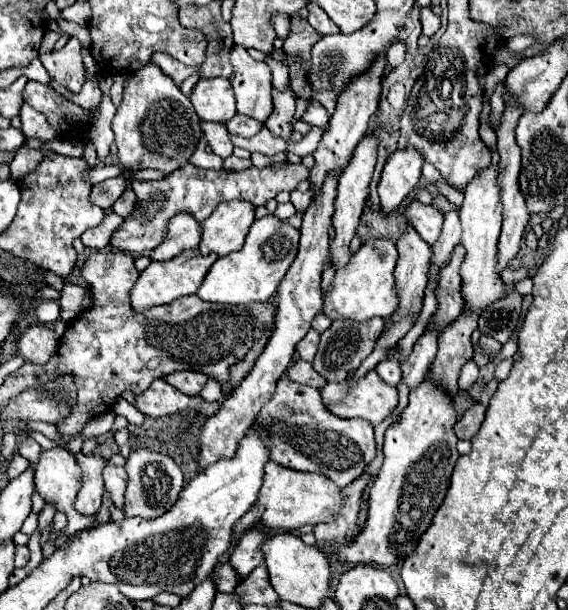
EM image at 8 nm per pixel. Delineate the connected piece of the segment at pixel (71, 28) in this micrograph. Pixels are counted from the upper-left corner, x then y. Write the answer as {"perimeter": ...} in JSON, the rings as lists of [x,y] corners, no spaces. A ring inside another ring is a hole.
{"perimeter":[[[61,20],[59,26],[61,26],[69,36],[73,36],[73,38],[81,38],[81,42],[83,42],[85,48],[91,46],[91,36],[89,36],[89,30],[87,30],[85,26],[75,24],[75,22],[67,22],[67,20]]]}

